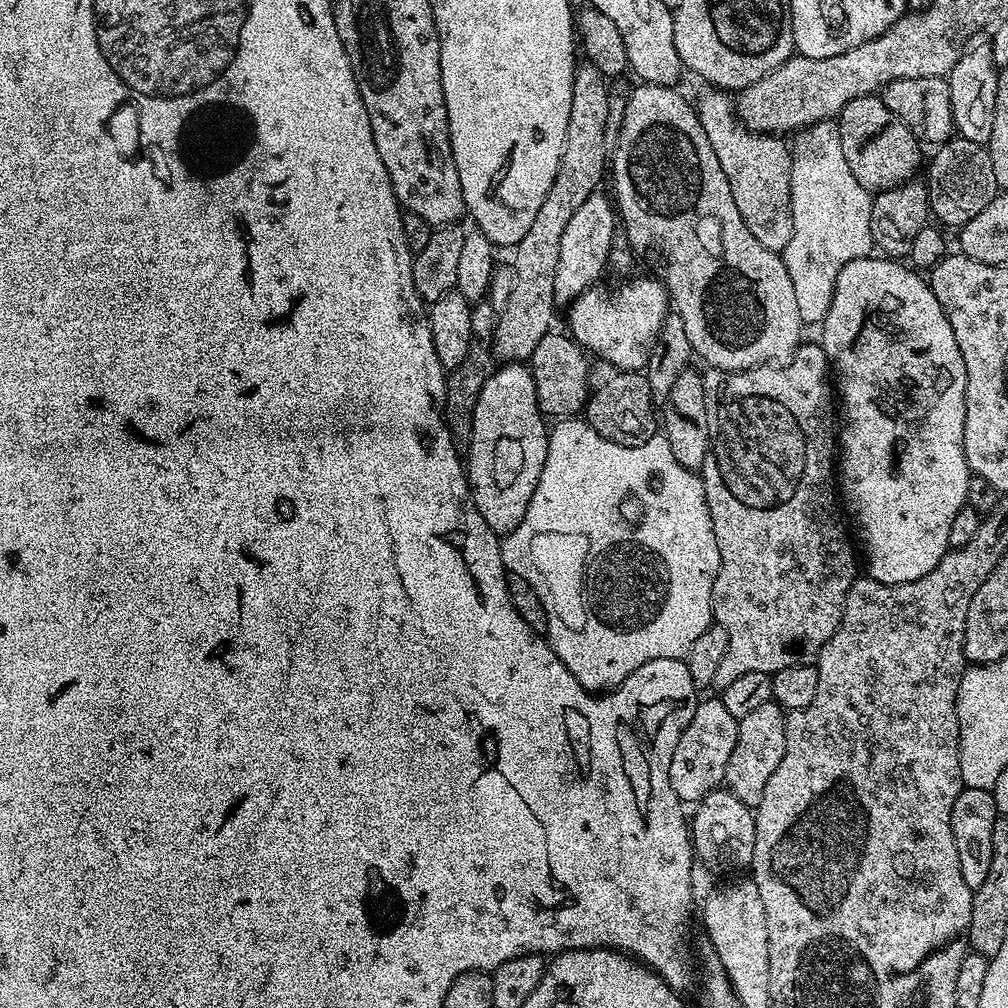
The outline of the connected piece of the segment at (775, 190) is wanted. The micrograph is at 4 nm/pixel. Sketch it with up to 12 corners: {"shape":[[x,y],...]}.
{"shape":[[704,90],[696,116],[742,222],[783,253],[794,234],[792,149]]}

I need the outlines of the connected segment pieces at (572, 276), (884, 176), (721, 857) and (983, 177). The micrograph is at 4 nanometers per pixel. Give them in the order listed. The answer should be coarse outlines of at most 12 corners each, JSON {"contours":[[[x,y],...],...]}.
{"contours":[[[600,190],[578,206],[558,245],[554,302],[567,309],[601,283],[618,212]],[[879,95],[846,102],[842,154],[869,193],[917,175],[921,141]],[[727,787],[690,816],[692,850],[712,872],[747,869],[756,814]],[[951,138],[928,164],[928,206],[963,228],[998,194],[987,147]]]}

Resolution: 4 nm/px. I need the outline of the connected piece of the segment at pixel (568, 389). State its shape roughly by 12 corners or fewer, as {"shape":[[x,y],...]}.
{"shape":[[553,330],[530,361],[548,418],[583,413],[589,357]]}

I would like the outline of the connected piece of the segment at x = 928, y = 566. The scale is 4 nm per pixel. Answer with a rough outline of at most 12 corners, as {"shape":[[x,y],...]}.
{"shape":[[846,262],[818,337],[871,579],[968,503],[968,375],[919,271]]}

